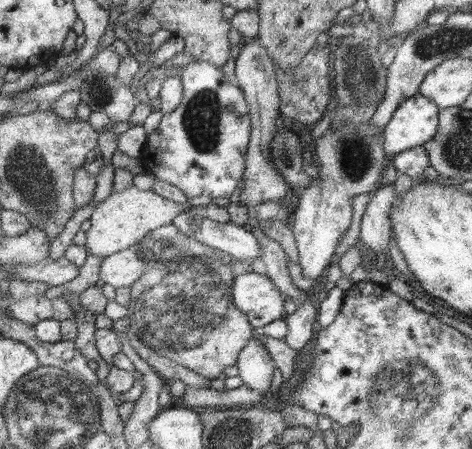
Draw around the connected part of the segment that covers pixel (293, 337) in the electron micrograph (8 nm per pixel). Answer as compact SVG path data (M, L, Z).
M306 302L298 307L294 314L286 315L284 320L288 326L288 333L283 339L290 348L300 351L315 338L317 331L317 303Z

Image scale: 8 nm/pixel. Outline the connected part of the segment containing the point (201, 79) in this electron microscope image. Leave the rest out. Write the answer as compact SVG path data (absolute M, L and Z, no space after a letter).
M192 61L182 67L182 76L180 76L180 79L181 84L184 86L184 97L181 100L181 103L176 110L173 110L168 114L163 114L158 128L147 136L147 141L142 149L139 160L141 161L141 165L145 168L145 172L152 173L160 180L173 184L176 188L182 190L188 198L211 196L215 201L224 203L231 194L234 194L240 176L245 174L245 160L247 159L246 148L249 148L248 140L251 140L251 120L248 118L249 104L246 102L245 93L242 92L240 87L230 84L230 82L224 78L222 70L218 70L217 65L208 64L202 61Z

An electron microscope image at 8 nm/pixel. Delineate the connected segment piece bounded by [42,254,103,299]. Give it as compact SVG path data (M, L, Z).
M89 254L86 262L79 266L78 275L72 278L71 282L60 286L50 287L42 295L48 299L54 299L62 296L62 294L80 294L88 288L95 286L99 281L99 266L102 264L103 258L94 254Z

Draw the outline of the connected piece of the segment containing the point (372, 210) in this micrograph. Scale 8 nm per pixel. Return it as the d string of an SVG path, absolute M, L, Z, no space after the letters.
M394 185L378 187L362 216L358 245L364 246L374 258L376 258L375 254L382 254L388 248L393 229L391 206L395 200L397 194Z

